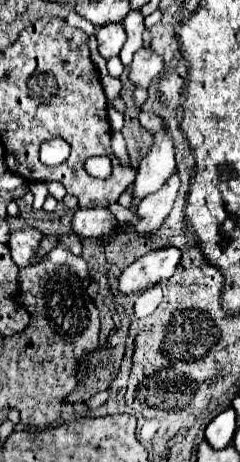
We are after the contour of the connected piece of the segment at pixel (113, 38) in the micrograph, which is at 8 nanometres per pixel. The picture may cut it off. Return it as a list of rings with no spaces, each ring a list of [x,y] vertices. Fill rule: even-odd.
[[[103,24],[97,28],[97,42],[99,42],[99,52],[107,60],[113,56],[119,56],[121,46],[125,42],[125,30],[121,24]]]

